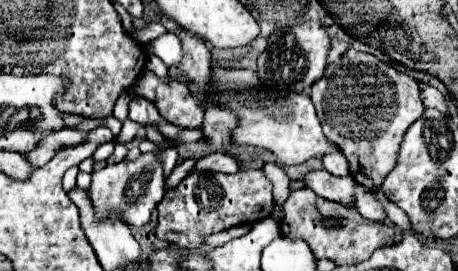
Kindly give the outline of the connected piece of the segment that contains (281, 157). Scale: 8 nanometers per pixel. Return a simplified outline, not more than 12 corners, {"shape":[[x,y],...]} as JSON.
{"shape":[[213,68],[235,142],[303,164],[339,150],[307,94],[267,98],[253,70]]}

